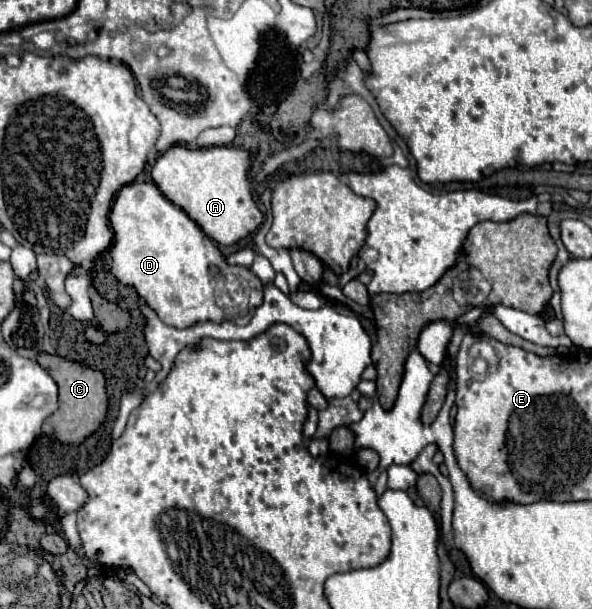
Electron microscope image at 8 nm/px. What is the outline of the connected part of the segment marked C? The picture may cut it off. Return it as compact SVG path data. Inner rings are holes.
M39 354L37 362L41 368L49 372L49 376L57 382L59 386L59 408L55 414L49 416L47 424L49 428L43 426L45 434L51 436L53 440L59 440L61 444L69 446L79 446L87 436L91 436L105 420L107 414L107 392L105 392L105 376L101 372L93 372L91 368L63 360L59 356L51 354Z

